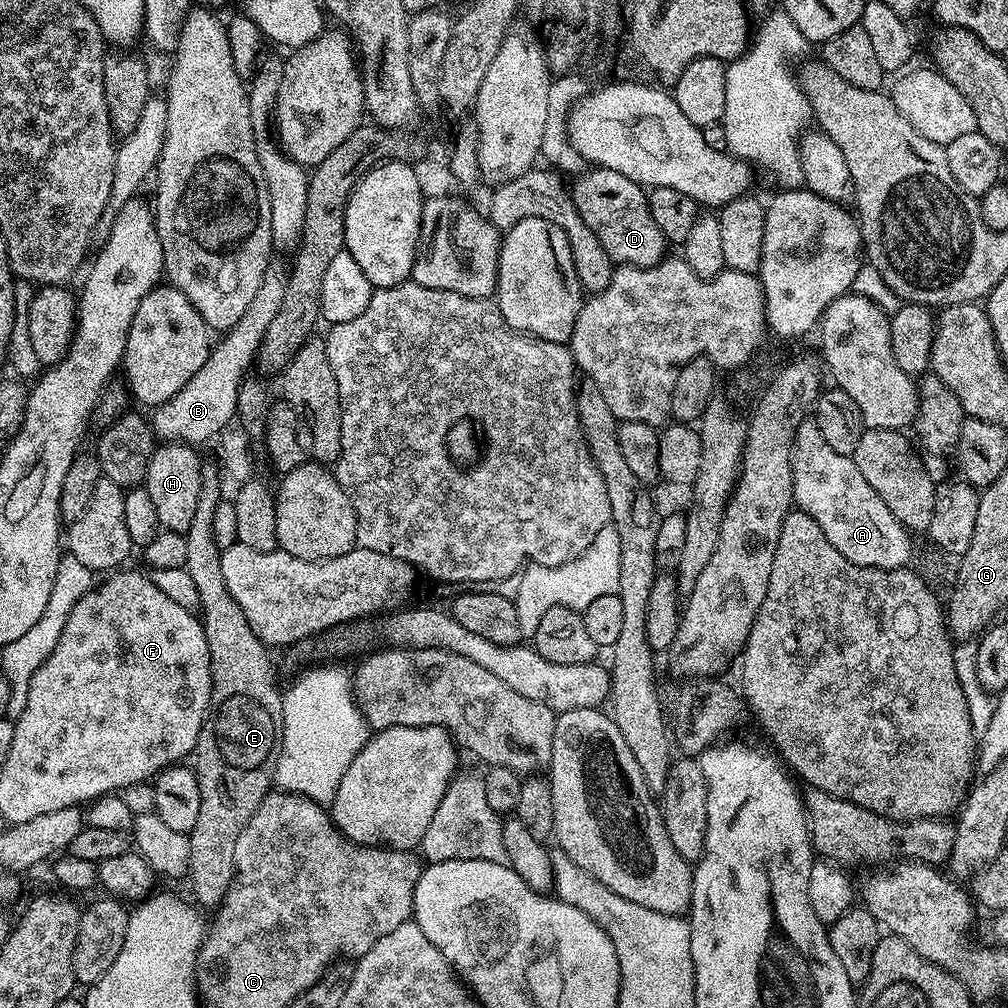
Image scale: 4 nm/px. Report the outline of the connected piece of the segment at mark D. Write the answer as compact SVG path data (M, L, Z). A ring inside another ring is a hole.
M593 167L588 171L576 185L571 185L570 195L582 222L594 230L594 238L602 242L602 250L609 258L630 268L649 268L665 259L664 251L669 251L670 245L650 214L648 192L626 174L618 174L618 170Z

